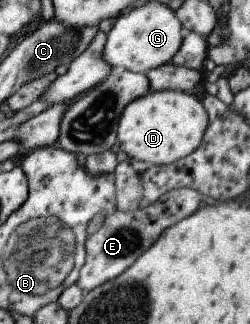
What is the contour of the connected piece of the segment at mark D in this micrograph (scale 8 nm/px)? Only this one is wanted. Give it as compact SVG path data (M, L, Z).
M180 91L149 92L131 102L118 123L117 144L131 160L149 165L169 165L181 161L201 145L208 128L208 115L194 93Z

